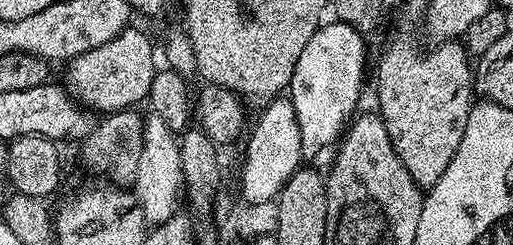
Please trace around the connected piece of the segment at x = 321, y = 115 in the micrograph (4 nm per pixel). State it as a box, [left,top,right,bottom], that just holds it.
[286,23,368,158]

